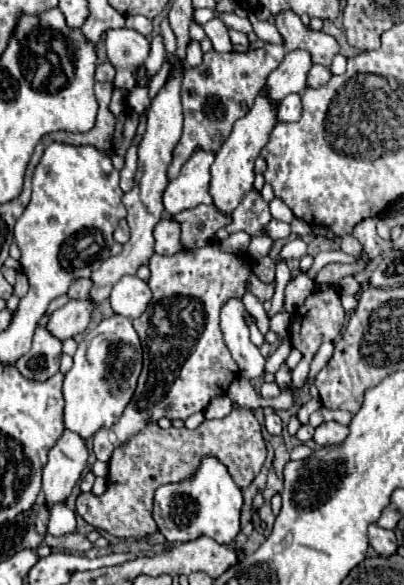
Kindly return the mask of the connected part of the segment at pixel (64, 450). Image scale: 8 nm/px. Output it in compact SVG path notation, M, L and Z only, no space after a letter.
M64 429L60 439L48 451L48 463L44 467L42 491L50 507L66 501L74 483L80 479L86 461L88 461L86 441L78 433Z

